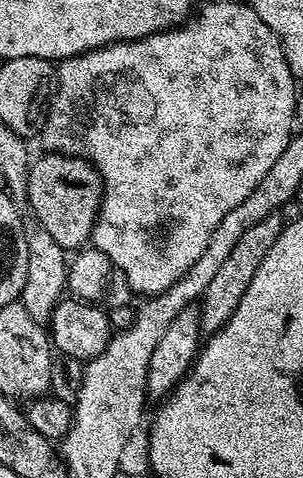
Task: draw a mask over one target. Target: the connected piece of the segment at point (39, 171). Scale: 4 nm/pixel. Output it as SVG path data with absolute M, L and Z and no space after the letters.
M44 153L41 154L41 159L31 164L30 170L28 172L28 193L26 196L26 203L32 206L32 211L34 214L35 222L42 225L42 229L46 229L46 233L50 233L50 237L54 237L54 241L58 241L58 245L65 249L80 249L85 246L92 238L92 228L95 227L97 218L100 214L100 200L102 198L102 180L96 173L96 168L92 166L91 163L79 158L73 157L71 155L61 155L59 153Z

